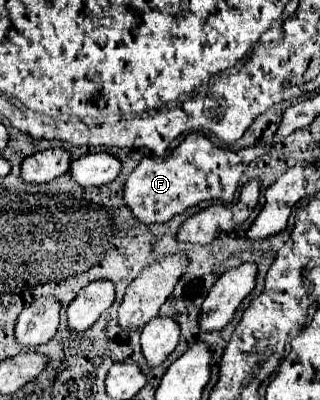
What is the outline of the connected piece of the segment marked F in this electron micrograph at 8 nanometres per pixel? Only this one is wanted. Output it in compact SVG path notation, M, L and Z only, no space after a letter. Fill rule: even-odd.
M190 133L182 145L170 153L170 159L156 161L146 157L140 161L126 181L124 201L142 223L170 221L174 215L180 215L206 199L232 201L244 169L258 155L262 155L262 147L230 151L212 143L204 133Z

